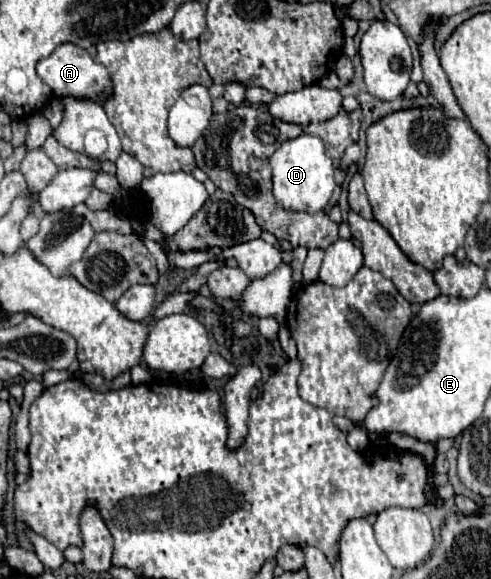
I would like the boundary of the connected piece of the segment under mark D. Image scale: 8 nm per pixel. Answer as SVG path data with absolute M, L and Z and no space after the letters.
M302 134L298 138L286 140L270 158L272 166L272 182L274 182L274 198L288 210L304 210L304 212L318 212L324 210L330 202L334 182L334 164L332 158L326 156L324 142L318 136Z

